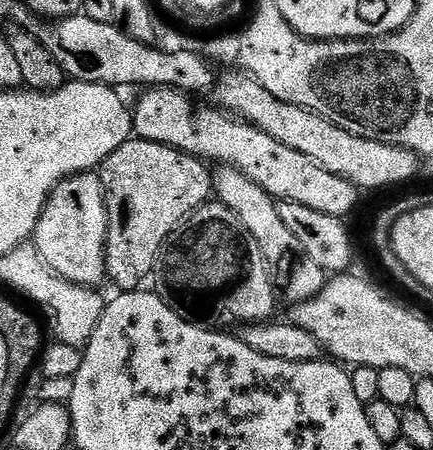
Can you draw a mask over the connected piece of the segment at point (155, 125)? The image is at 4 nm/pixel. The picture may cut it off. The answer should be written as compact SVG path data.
M150 87L137 100L137 108L132 109L131 115L133 118L133 131L142 140L150 140L156 144L165 144L169 148L178 148L181 152L186 152L188 156L195 156L199 160L204 160L206 162L212 162L212 160L218 160L216 163L221 166L232 166L237 169L241 175L245 176L251 182L258 184L259 187L264 190L268 196L272 196L274 201L280 202L282 200L290 200L295 202L299 206L307 206L311 210L317 210L319 214L327 214L328 216L336 216L338 218L348 217L348 212L352 210L357 204L357 196L359 196L359 189L354 186L350 180L344 180L341 176L336 176L330 172L325 172L318 164L308 160L303 154L299 154L295 150L291 150L287 146L283 146L283 142L275 142L275 138L271 138L267 134L263 134L255 126L244 123L232 115L226 114L224 111L218 110L216 107L210 106L209 109L201 108L197 112L197 104L192 95L186 94L177 88L165 88L165 87Z

